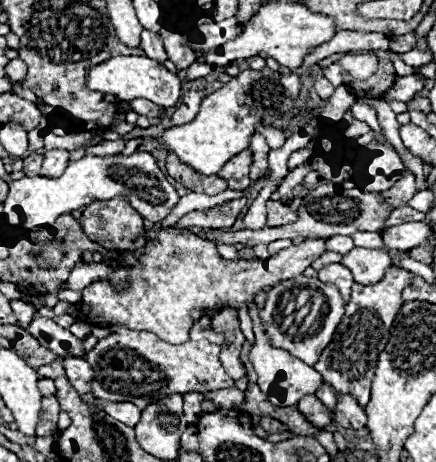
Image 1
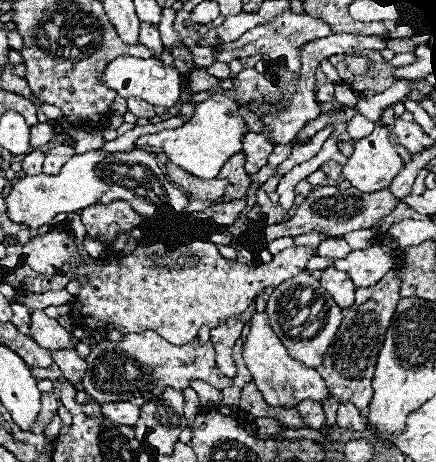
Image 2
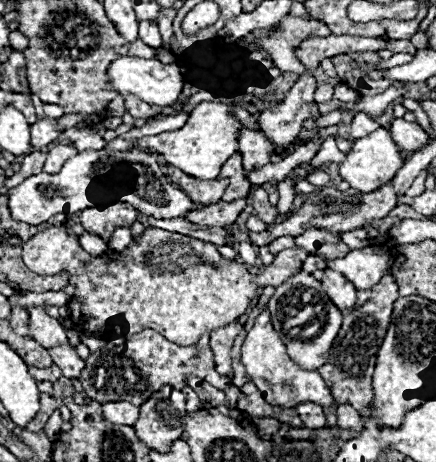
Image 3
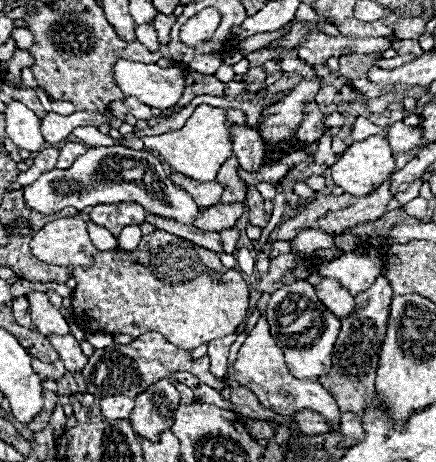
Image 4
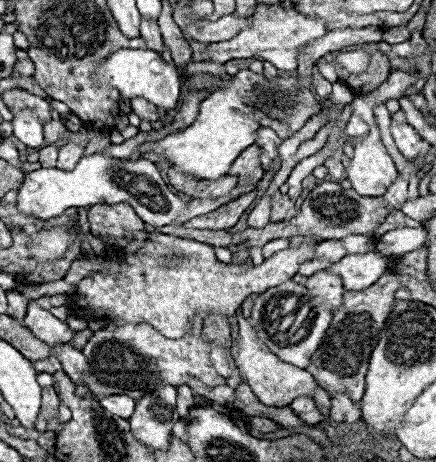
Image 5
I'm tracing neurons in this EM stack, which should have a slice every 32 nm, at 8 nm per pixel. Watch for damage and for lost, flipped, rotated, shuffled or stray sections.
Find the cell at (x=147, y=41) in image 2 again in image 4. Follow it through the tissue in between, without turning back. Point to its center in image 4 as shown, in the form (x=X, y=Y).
(x=146, y=35)

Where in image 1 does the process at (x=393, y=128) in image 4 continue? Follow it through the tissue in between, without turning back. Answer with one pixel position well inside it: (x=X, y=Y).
(x=419, y=142)

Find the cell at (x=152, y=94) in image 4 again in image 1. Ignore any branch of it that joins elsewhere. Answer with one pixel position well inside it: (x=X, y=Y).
(x=126, y=77)

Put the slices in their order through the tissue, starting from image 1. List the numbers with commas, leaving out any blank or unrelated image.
1, 5, 2, 3, 4

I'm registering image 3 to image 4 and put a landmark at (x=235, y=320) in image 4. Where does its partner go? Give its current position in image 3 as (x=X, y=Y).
(x=237, y=312)

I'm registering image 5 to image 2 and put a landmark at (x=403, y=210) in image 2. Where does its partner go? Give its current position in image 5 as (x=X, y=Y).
(x=397, y=217)

